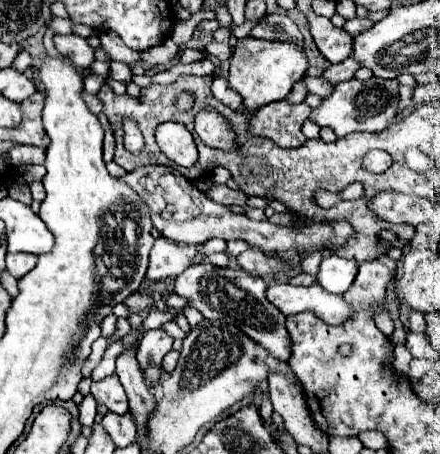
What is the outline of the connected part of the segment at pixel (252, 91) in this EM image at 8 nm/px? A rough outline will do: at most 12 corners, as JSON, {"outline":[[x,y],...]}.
{"outline":[[242,38],[228,84],[244,108],[284,100],[306,74],[296,42]]}

